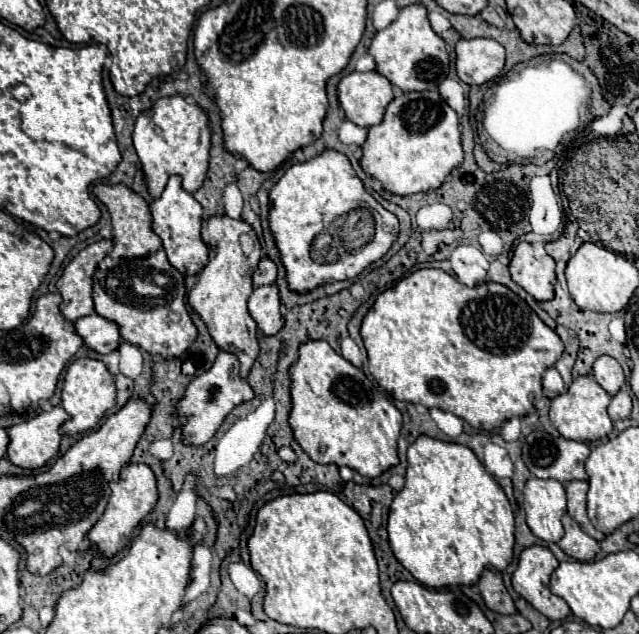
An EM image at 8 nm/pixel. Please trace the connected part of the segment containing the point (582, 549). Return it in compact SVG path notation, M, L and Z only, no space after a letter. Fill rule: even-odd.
M569 514L563 516L563 528L565 528L565 536L557 542L559 548L567 556L571 556L579 562L593 562L593 558L601 552L599 542L593 540L591 536L587 536Z

